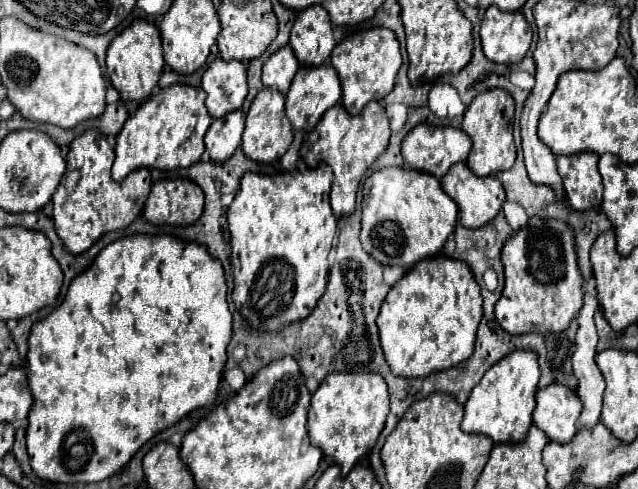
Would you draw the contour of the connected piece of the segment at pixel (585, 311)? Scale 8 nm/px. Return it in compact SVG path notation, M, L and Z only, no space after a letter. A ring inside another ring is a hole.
M585 295L585 305L579 311L579 331L577 331L577 351L573 355L573 373L579 381L577 385L577 395L583 401L583 411L579 417L579 429L591 429L595 423L599 423L599 415L601 415L601 403L603 403L603 391L605 391L605 381L603 375L595 363L595 345L597 345L597 333L595 333L595 323L593 323L593 315L599 307L599 301L593 295Z

